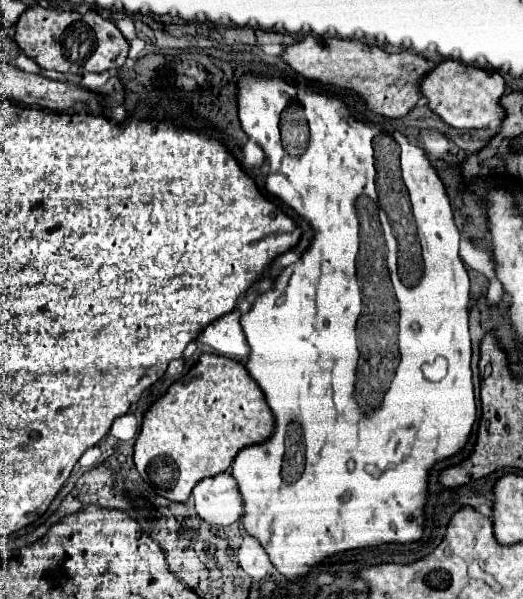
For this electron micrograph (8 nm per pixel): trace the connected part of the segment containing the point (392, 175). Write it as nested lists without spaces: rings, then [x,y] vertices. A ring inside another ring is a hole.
[[[243,73],[237,83],[237,101],[245,133],[261,145],[271,165],[267,191],[315,229],[313,243],[301,261],[283,269],[275,281],[275,289],[259,295],[253,309],[241,317],[251,347],[247,371],[263,389],[277,421],[271,441],[245,447],[231,467],[243,499],[245,533],[261,543],[273,567],[289,583],[299,583],[319,563],[341,551],[385,543],[415,543],[421,539],[429,473],[435,463],[465,449],[477,417],[467,325],[469,277],[457,253],[459,231],[445,185],[425,151],[411,145],[403,133],[383,133],[373,125],[359,123],[349,113],[345,101],[289,85],[277,75]],[[359,195],[371,197],[379,207],[389,249],[389,279],[399,305],[401,361],[391,387],[385,391],[381,411],[373,411],[371,415],[363,413],[355,399],[355,323],[361,311],[361,289],[355,271],[359,243],[355,201]],[[437,355],[449,361],[449,371],[445,379],[433,383],[423,377],[421,365],[433,361]]]

